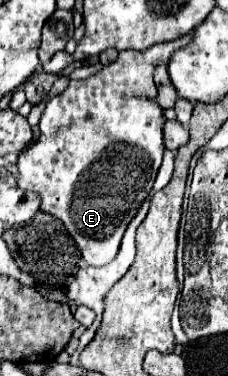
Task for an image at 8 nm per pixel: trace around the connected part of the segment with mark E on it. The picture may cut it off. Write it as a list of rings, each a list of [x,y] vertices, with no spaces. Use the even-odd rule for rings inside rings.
[[[189,34],[189,36],[183,36],[181,40],[173,40],[173,42],[165,42],[165,44],[155,44],[155,46],[151,46],[151,48],[145,50],[145,52],[123,50],[123,52],[119,52],[119,58],[117,58],[113,64],[101,68],[97,74],[89,76],[87,80],[71,80],[69,86],[67,86],[67,90],[65,90],[63,94],[59,94],[59,96],[55,96],[55,98],[51,98],[51,100],[47,102],[47,108],[45,108],[43,118],[41,118],[41,124],[39,124],[39,128],[41,128],[39,140],[31,142],[31,144],[19,154],[19,166],[17,166],[17,170],[19,170],[19,180],[17,180],[17,186],[23,188],[23,190],[31,190],[31,192],[35,192],[35,194],[41,196],[41,210],[47,212],[47,214],[53,214],[55,218],[59,218],[59,220],[65,224],[67,232],[71,234],[71,238],[75,240],[75,244],[77,244],[77,248],[79,248],[79,252],[81,252],[81,258],[83,258],[89,266],[103,266],[103,264],[109,264],[109,262],[115,258],[115,254],[117,254],[117,250],[119,250],[119,244],[121,244],[121,236],[125,234],[127,224],[129,224],[129,222],[133,220],[133,216],[139,212],[143,200],[149,196],[149,192],[151,192],[151,188],[153,188],[157,170],[159,170],[159,166],[161,166],[163,150],[165,150],[165,148],[163,148],[163,124],[165,124],[165,116],[163,116],[163,110],[161,110],[161,108],[157,106],[157,102],[153,100],[153,96],[155,96],[155,92],[157,92],[155,82],[153,82],[153,68],[155,68],[157,64],[167,64],[167,62],[169,62],[169,56],[171,56],[177,48],[183,48],[189,40],[191,40],[191,34]]]

